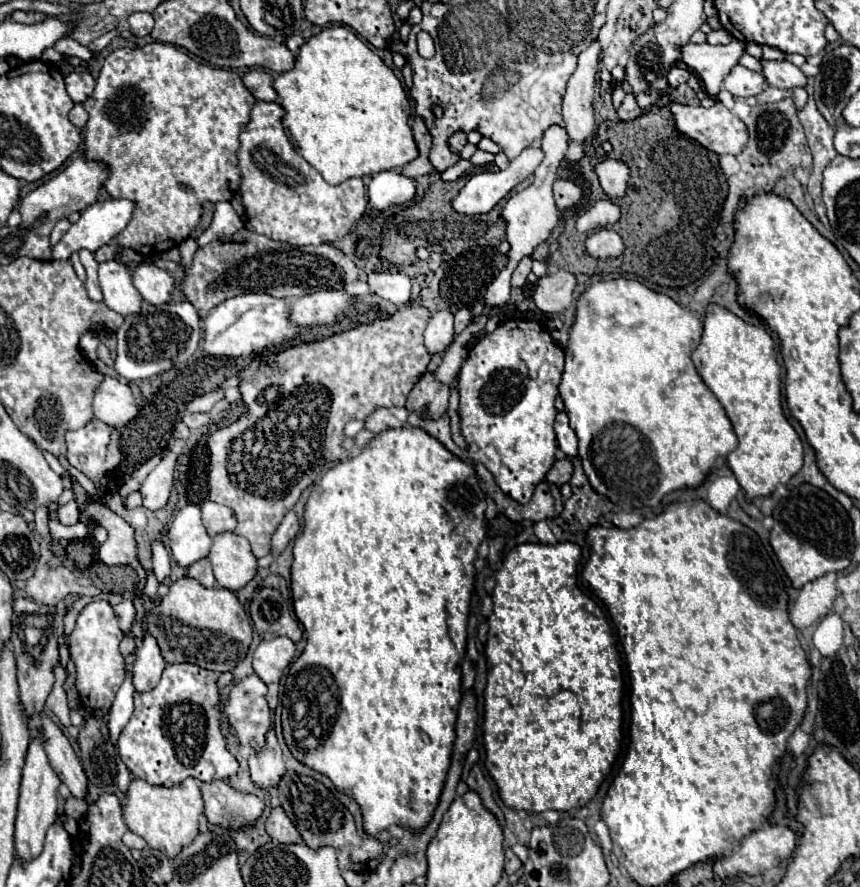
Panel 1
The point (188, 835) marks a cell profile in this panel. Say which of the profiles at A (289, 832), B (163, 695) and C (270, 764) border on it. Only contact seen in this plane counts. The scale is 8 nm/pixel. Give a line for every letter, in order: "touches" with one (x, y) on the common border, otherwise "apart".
A: apart
B: touches (168, 786)
C: apart

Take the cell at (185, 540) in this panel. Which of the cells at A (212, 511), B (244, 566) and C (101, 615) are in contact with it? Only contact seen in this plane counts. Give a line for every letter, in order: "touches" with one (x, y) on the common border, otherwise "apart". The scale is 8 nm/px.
A: touches (204, 523)
B: touches (210, 547)
C: apart

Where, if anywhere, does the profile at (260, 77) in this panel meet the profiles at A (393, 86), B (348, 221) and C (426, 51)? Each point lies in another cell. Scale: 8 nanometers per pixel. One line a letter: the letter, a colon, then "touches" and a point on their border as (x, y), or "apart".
A: touches (275, 90)
B: touches (267, 101)
C: apart

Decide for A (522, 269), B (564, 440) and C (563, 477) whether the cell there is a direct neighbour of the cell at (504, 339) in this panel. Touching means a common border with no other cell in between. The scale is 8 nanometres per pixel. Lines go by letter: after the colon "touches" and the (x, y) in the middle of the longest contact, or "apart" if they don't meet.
A: apart
B: touches (554, 430)
C: touches (549, 468)

